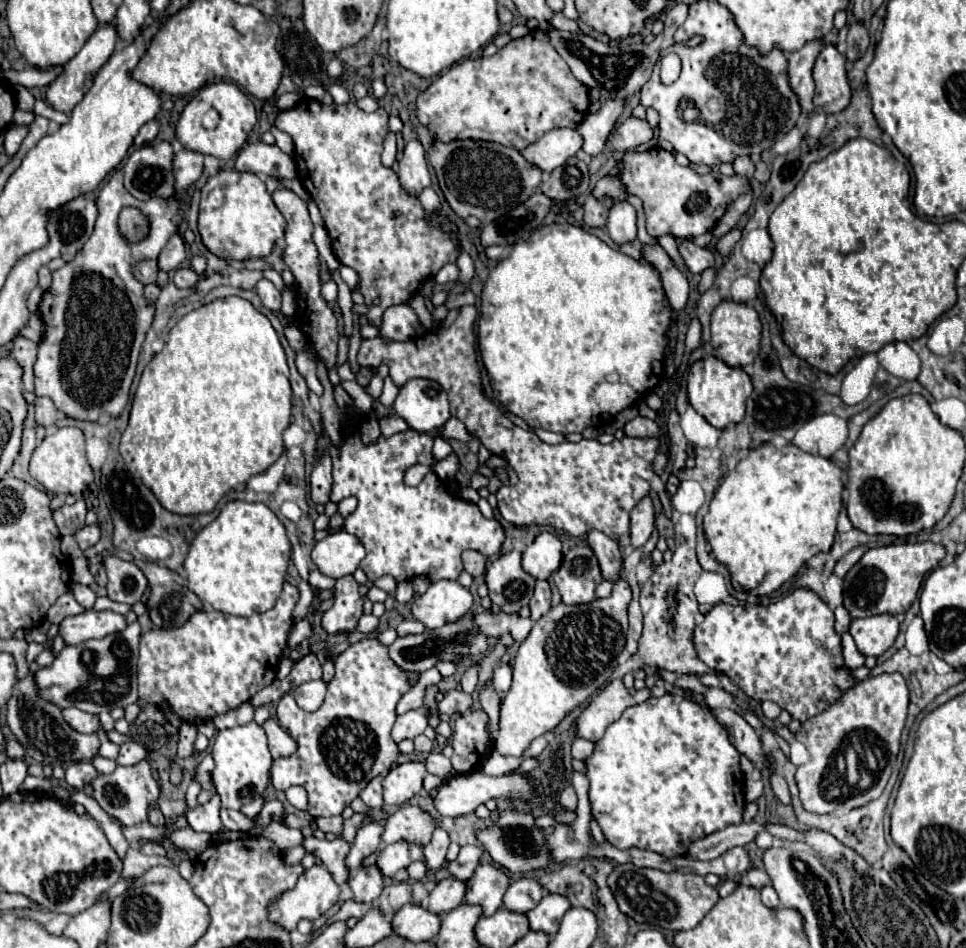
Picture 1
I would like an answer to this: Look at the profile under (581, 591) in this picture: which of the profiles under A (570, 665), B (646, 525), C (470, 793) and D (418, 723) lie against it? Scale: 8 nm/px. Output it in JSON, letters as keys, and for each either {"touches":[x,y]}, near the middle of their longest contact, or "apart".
{"A":{"touches":[577,604]},"B":"apart","C":"apart","D":"apart"}

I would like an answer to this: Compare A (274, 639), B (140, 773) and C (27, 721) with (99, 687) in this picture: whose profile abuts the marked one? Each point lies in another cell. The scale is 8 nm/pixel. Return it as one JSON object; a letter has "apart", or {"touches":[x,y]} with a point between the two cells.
{"A":{"touches":[137,668]},"B":"apart","C":{"touches":[40,696]}}

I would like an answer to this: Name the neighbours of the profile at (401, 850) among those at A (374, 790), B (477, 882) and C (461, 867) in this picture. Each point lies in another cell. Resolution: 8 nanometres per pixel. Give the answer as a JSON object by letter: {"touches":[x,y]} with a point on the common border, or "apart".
{"A":"apart","B":"apart","C":"apart"}

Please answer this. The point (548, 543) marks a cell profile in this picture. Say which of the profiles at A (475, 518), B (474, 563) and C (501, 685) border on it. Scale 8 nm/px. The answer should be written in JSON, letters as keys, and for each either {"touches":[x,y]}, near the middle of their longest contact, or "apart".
{"A":"apart","B":"apart","C":"apart"}

